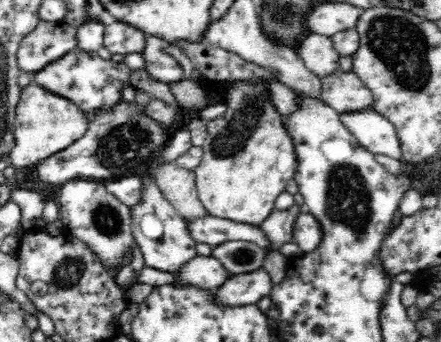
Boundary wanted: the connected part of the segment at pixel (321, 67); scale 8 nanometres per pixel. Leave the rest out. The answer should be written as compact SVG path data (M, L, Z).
M309 32L304 38L299 39L295 50L310 73L320 79L339 69L341 56L329 36Z

